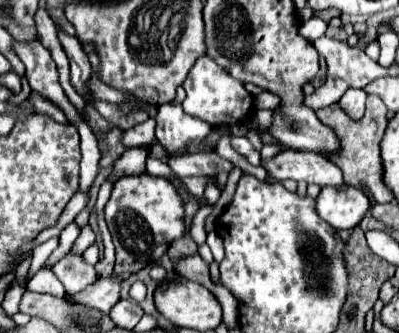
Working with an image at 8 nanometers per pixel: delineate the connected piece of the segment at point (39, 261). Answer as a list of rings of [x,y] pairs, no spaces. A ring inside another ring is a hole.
[[[54,237],[49,239],[33,249],[32,263],[28,271],[28,280],[32,279],[32,277],[42,268],[50,254],[58,247],[58,238],[59,237]]]

